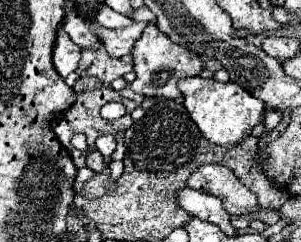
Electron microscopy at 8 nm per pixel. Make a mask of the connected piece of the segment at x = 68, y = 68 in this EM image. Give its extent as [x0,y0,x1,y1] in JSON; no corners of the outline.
[54,28,82,78]

